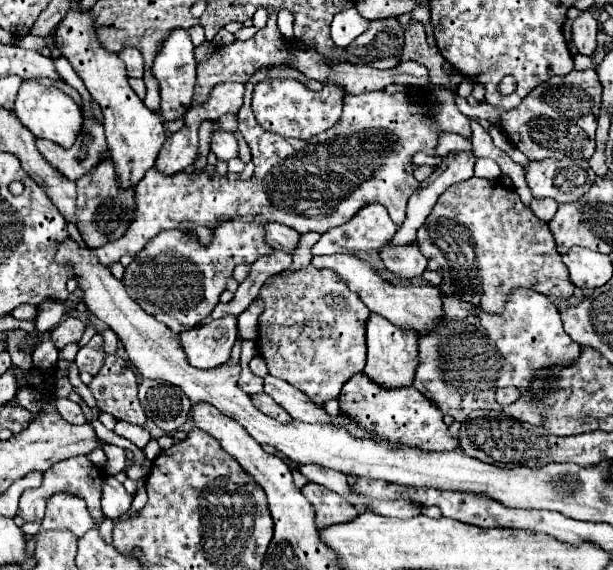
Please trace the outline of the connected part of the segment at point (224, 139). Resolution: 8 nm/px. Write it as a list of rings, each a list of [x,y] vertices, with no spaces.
[[[214,128],[212,138],[210,138],[210,146],[216,154],[218,160],[232,160],[238,156],[238,142],[234,138],[232,132],[226,132],[222,128]]]

